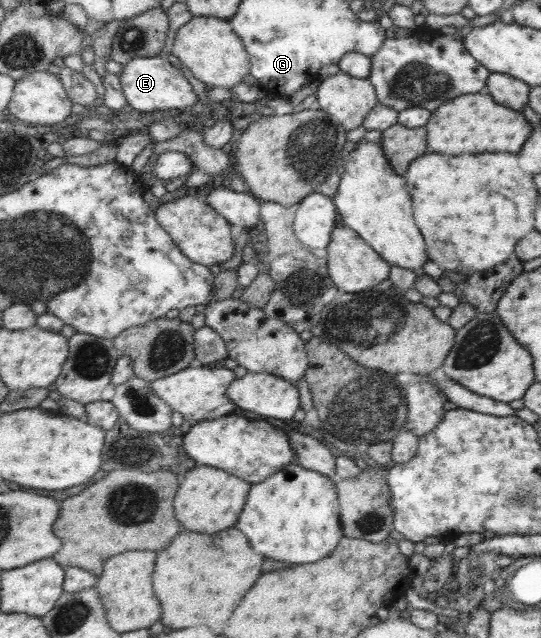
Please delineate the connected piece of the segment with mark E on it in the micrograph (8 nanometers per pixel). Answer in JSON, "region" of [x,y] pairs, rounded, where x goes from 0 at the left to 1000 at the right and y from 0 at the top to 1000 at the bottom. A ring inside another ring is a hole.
{"region":[[[255,89],[227,102],[226,132],[231,149],[238,155],[248,177],[287,176],[287,172],[316,172],[316,169],[372,171],[368,150],[360,147],[357,132],[346,125],[336,108],[305,91]]]}

